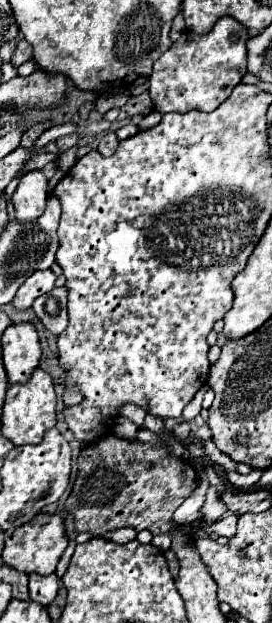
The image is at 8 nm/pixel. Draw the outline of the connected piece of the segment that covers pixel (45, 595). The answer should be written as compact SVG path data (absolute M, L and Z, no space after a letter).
M37 573L29 575L29 595L33 601L47 607L55 599L57 589L59 589L59 577L55 573L51 573L47 577L41 577Z

